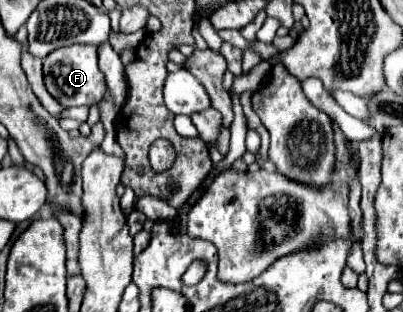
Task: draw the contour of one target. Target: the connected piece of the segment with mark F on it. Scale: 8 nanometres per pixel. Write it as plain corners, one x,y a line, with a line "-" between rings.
69,45
51,51
43,61
43,75
47,91
63,107
77,107
77,105
91,107
99,103
107,93
105,75
97,67
97,47
93,45

